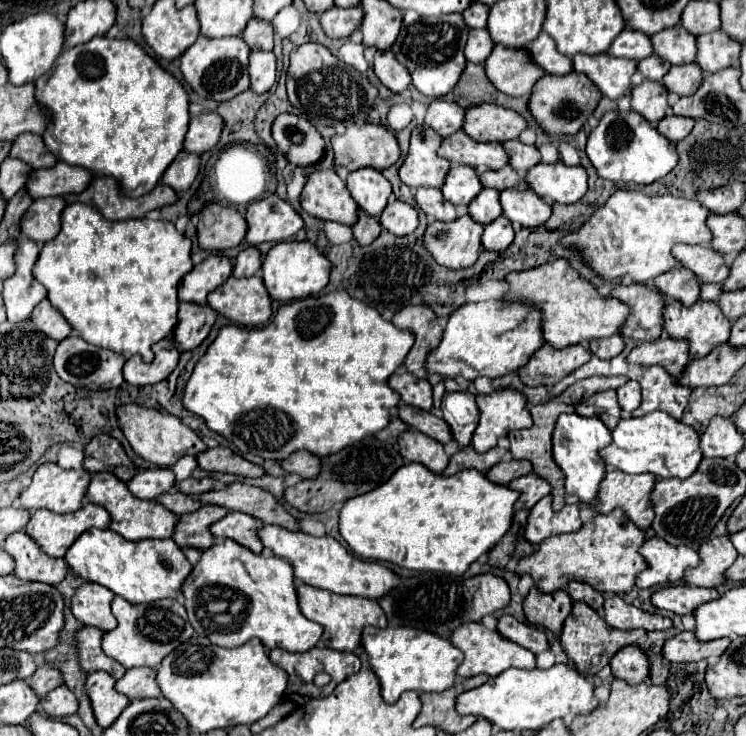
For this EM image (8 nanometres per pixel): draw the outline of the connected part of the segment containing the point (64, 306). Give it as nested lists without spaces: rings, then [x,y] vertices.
[[[82,202],[68,204],[62,212],[60,234],[42,246],[34,266],[34,278],[46,286],[50,302],[66,316],[74,330],[80,330],[84,340],[110,348],[120,354],[140,354],[146,362],[154,360],[152,346],[170,334],[178,322],[178,284],[192,270],[192,242],[166,220],[106,220],[98,208]]]

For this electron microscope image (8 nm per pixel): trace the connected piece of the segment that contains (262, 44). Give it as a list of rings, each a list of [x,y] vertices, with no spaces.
[[[252,18],[242,32],[242,38],[252,50],[272,50],[274,48],[274,28],[270,22]]]

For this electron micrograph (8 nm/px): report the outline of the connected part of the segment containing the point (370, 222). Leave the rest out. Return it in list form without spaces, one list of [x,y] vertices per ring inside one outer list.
[[[358,212],[358,222],[352,226],[354,230],[354,238],[360,242],[360,244],[370,244],[374,242],[374,238],[382,232],[382,226],[380,226],[380,218],[378,216],[366,216],[366,212]]]

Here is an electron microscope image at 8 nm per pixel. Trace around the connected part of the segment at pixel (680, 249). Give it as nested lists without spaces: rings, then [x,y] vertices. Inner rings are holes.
[[[674,246],[672,256],[680,266],[690,270],[700,284],[722,284],[728,264],[710,246]]]

